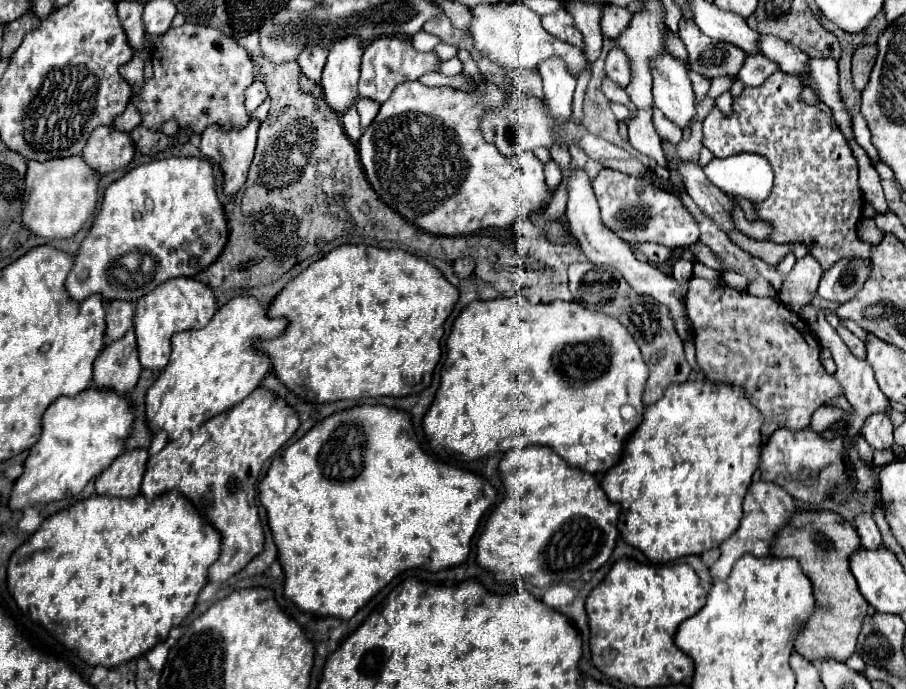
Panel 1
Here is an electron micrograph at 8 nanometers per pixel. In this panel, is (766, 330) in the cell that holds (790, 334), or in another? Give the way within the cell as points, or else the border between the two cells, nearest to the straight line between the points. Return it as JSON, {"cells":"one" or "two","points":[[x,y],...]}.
{"cells":"one","points":[[790,336]]}

